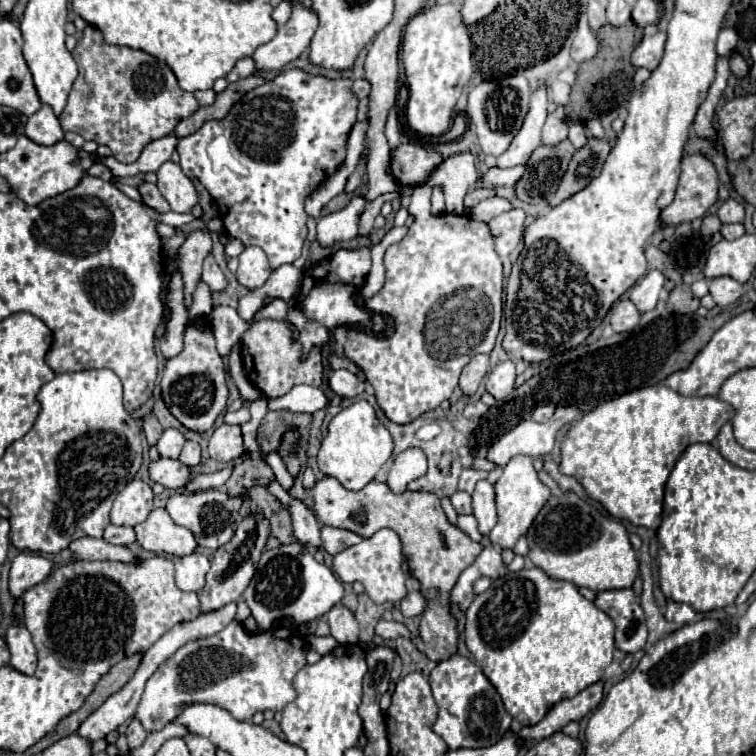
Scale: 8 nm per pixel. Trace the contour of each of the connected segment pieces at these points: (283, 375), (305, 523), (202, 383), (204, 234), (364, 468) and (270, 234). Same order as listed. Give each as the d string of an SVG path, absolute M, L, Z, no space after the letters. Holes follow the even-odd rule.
M264 319L260 323L254 323L242 339L240 355L242 355L242 365L248 381L266 397L282 397L288 393L294 385L306 383L306 385L322 385L322 355L318 349L310 351L308 361L300 359L302 345L292 341L290 329L286 321L274 321L274 319Z
M270 483L270 493L278 497L278 501L282 505L288 507L288 513L292 517L292 529L294 529L294 537L306 545L306 547L316 547L320 549L322 539L320 539L320 523L314 515L314 511L310 507L306 507L306 503L302 499L292 497L280 483Z
M196 319L186 325L184 349L176 357L166 361L160 385L162 385L164 403L184 427L198 433L214 427L216 417L226 409L228 387L226 387L224 361L216 351L214 333L206 319Z
M194 231L192 235L186 237L184 245L178 249L178 261L180 271L184 275L184 293L188 307L194 287L202 275L202 263L210 253L212 253L212 237L208 231Z
M358 401L342 409L328 425L326 437L318 451L318 467L324 475L336 477L346 489L360 491L368 485L376 473L390 461L394 441L390 431L378 421L374 407L368 401Z
M302 69L282 71L272 81L246 93L224 119L204 123L196 133L182 137L176 147L182 171L206 187L218 205L218 215L226 231L244 245L260 247L272 269L300 257L306 239L304 199L344 165L348 135L358 115L358 95L352 91L352 83L348 77L328 79L304 73ZM282 149L288 155L278 155Z

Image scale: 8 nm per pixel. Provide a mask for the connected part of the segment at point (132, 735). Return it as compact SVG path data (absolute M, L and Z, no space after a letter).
M134 717L134 719L130 721L128 729L126 729L126 737L128 737L128 747L130 747L130 749L136 749L136 747L140 747L140 745L144 743L144 739L148 737L148 733L144 731L142 723Z

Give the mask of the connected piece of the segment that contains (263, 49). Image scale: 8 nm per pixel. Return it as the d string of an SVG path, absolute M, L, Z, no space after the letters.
M292 1L292 15L288 23L278 29L272 41L260 45L252 55L258 71L282 69L290 61L298 59L310 45L316 27L318 15L310 7L304 7L300 1Z

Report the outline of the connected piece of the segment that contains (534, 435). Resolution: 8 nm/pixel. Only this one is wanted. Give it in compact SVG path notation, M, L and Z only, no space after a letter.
M570 403L564 407L556 407L554 415L546 423L538 423L534 419L520 421L488 449L488 459L504 467L514 455L542 457L554 449L560 427L576 421L582 413L584 411L576 403Z

